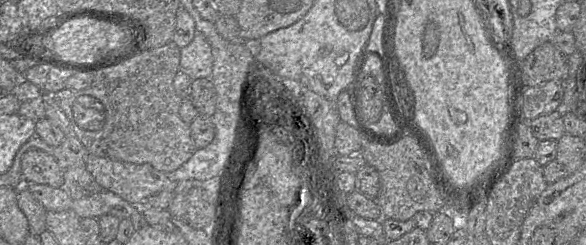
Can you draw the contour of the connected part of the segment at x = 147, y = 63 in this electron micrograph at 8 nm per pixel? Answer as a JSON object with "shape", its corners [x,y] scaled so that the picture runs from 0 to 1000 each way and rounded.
{"shape":[[[295,171],[280,188],[246,204],[200,265],[176,278],[160,298],[157,347],[137,371],[108,363],[89,388],[123,510],[126,551],[150,629],[225,669],[256,669],[278,706],[302,694],[336,612],[324,514],[305,473],[312,408],[295,355],[295,327],[307,286],[307,196]]]}

